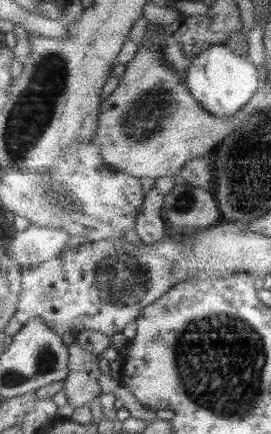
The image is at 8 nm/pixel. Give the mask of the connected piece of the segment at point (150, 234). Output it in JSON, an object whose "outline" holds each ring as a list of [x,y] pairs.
{"outline":[[[154,186],[146,193],[146,202],[138,216],[136,232],[142,241],[147,244],[161,242],[168,235],[168,230],[165,230],[165,218],[163,216],[165,201],[166,195],[161,194],[159,189]]]}

